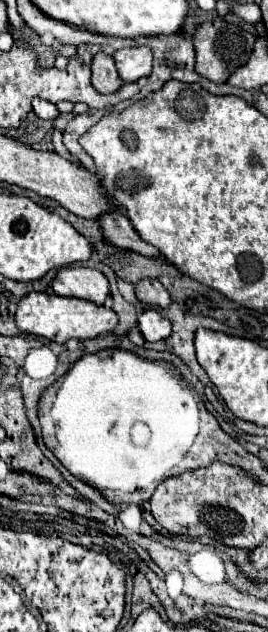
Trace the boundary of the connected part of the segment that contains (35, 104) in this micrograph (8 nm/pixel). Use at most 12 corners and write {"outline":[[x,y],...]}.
{"outline":[[32,100],[32,110],[42,120],[54,120],[60,114],[54,104]]}

